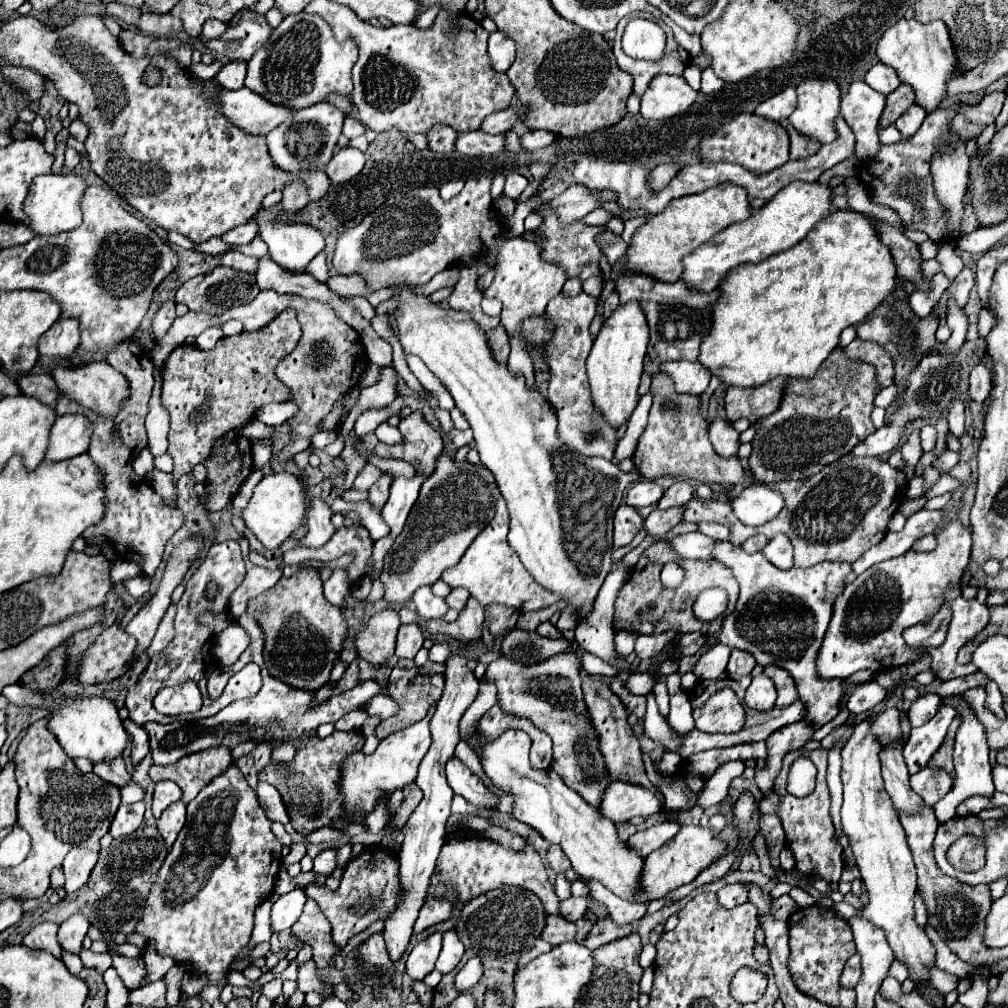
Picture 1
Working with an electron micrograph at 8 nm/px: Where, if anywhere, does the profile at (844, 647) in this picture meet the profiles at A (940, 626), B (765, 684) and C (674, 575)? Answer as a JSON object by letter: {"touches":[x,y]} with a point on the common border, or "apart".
{"A":{"touches":[926,623]},"B":"apart","C":"apart"}

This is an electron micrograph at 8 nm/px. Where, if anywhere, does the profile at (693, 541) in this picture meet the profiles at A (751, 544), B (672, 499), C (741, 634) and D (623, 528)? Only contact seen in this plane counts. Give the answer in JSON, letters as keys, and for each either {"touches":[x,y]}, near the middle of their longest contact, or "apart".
{"A":"apart","B":"apart","C":{"touches":[711,550]},"D":"apart"}

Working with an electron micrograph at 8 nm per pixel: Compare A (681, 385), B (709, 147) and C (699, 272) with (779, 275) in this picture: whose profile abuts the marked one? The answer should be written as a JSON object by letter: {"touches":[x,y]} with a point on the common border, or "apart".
{"A":{"touches":[705,368]},"B":"apart","C":{"touches":[777,252]}}

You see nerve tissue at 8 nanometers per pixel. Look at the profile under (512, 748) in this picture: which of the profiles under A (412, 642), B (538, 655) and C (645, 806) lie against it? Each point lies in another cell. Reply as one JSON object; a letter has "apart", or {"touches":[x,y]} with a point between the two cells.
{"A":"apart","B":"apart","C":{"touches":[604,817]}}

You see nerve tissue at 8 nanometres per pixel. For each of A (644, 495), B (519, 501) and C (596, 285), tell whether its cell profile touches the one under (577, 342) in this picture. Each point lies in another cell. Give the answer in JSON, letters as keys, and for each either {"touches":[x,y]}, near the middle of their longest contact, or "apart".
{"A":"apart","B":{"touches":[567,444]},"C":{"touches":[590,294]}}

